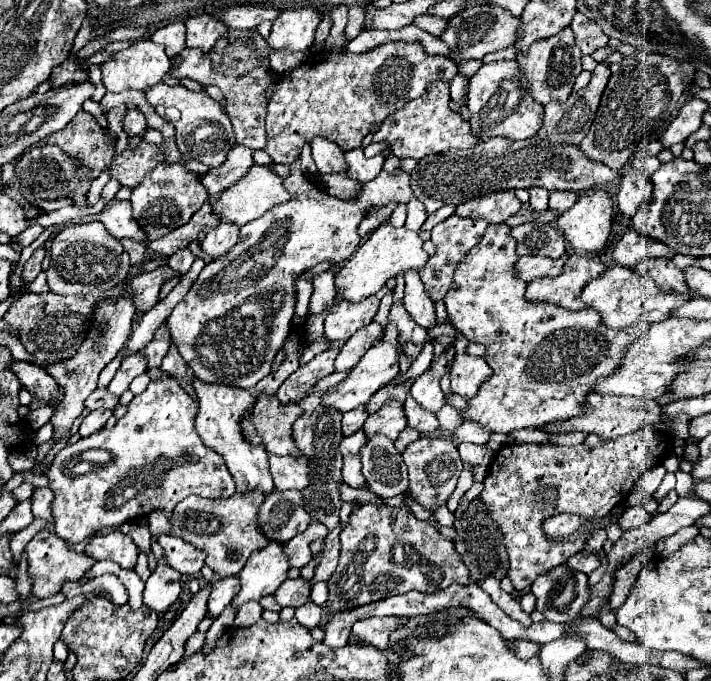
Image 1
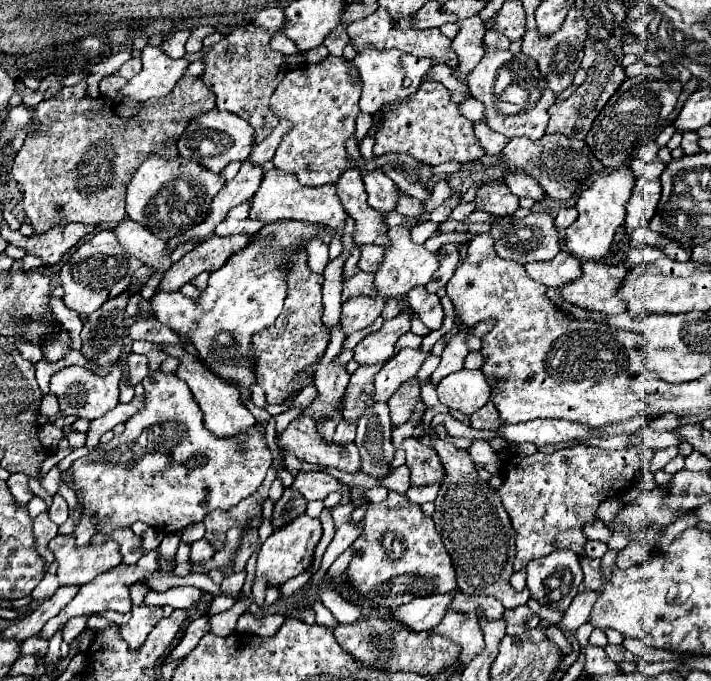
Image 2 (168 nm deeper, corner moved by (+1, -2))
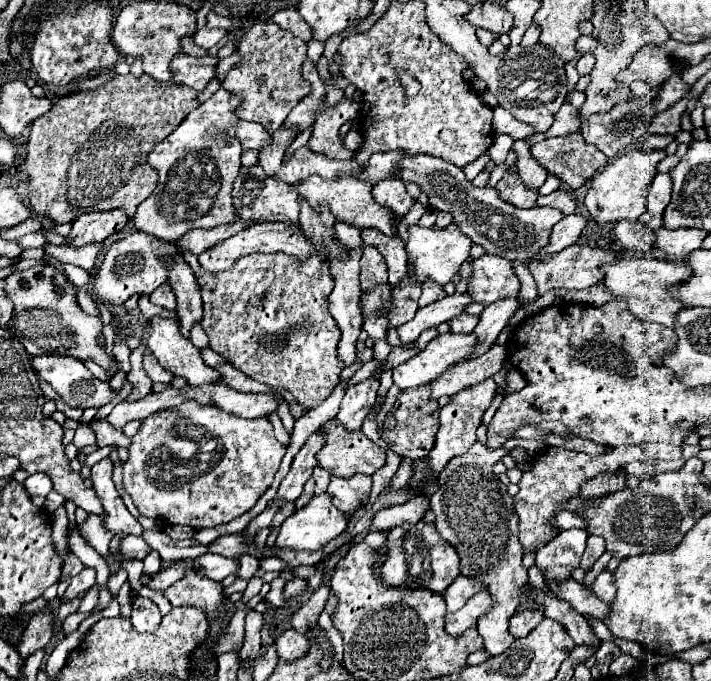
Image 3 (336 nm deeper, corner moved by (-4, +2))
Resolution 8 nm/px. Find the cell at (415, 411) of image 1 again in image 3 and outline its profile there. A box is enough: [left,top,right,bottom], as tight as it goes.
[430,442,528,656]

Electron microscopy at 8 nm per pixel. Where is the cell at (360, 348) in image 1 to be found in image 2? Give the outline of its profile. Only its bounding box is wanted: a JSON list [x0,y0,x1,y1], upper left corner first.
[355,314,411,364]

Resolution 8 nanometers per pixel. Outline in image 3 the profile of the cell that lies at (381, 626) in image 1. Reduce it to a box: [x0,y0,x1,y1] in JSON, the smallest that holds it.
[442,576,484,612]

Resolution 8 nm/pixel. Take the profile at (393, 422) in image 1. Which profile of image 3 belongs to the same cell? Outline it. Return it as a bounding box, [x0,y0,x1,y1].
[430,344,506,400]

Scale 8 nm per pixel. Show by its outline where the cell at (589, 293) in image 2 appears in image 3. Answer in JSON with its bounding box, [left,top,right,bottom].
[602,258,690,326]

